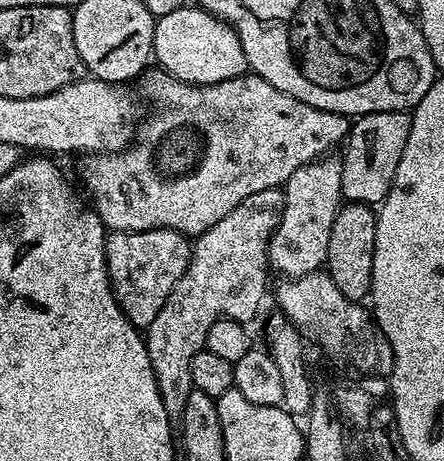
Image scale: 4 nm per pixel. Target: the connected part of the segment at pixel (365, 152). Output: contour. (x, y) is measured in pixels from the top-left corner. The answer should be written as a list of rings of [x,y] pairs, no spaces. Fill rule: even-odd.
[[[402,110],[364,114],[350,123],[347,141],[341,150],[341,188],[347,202],[362,202],[369,207],[382,203],[393,184],[393,176],[397,176],[397,164],[401,164],[410,127],[410,113]]]

